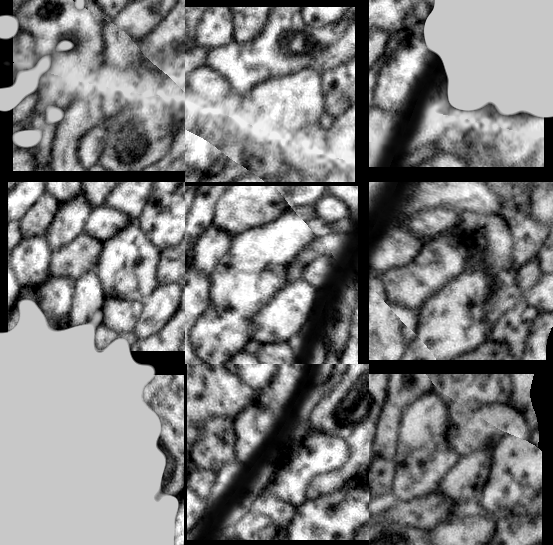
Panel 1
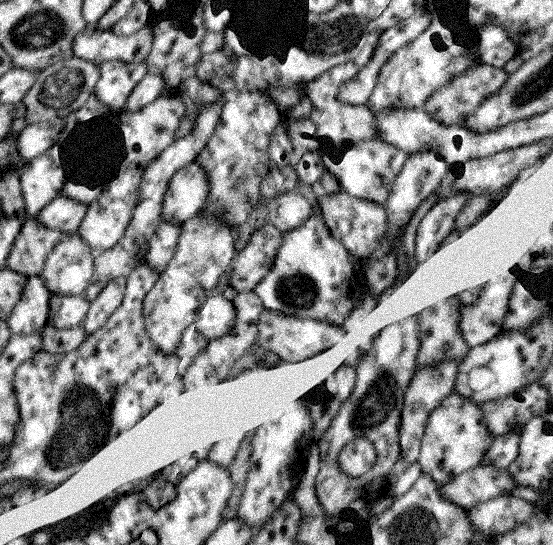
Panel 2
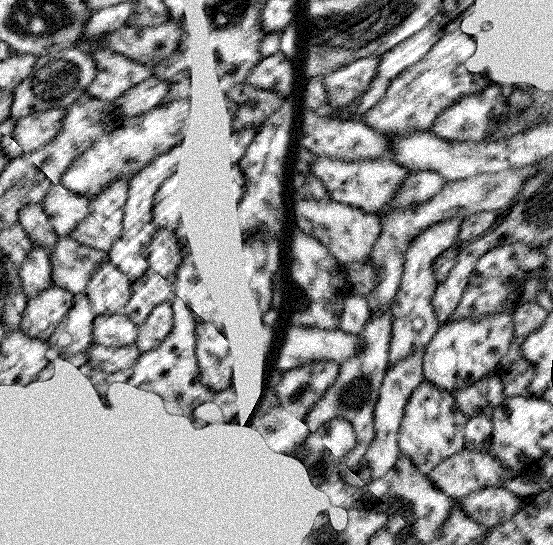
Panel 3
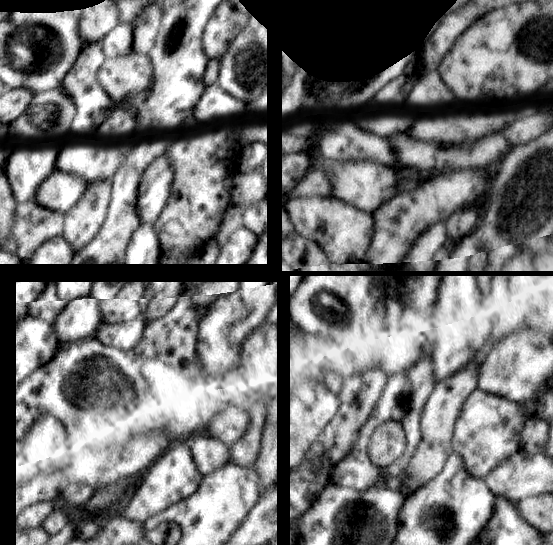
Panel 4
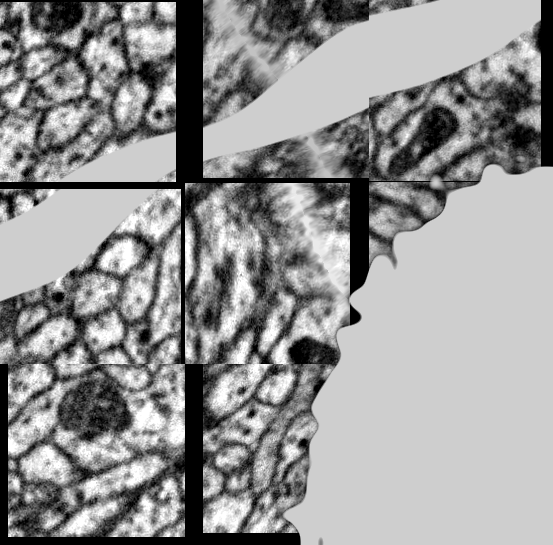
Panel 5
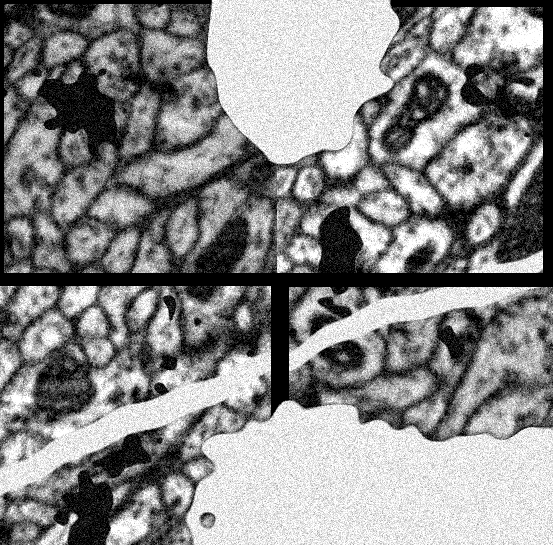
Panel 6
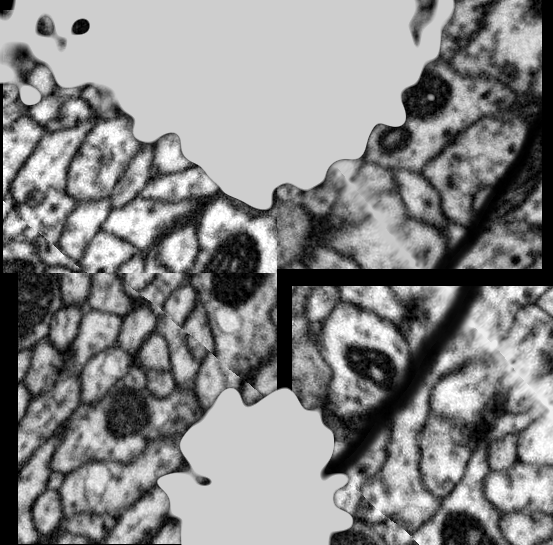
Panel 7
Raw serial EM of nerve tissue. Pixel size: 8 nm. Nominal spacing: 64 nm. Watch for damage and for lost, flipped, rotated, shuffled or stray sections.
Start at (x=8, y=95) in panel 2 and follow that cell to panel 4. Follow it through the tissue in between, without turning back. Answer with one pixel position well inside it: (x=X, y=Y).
(x=11, y=103)

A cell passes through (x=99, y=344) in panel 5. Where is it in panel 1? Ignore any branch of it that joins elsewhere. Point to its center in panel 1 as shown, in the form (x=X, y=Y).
(x=128, y=269)

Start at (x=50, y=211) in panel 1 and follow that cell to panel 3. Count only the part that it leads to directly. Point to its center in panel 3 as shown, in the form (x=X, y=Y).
(x=15, y=242)

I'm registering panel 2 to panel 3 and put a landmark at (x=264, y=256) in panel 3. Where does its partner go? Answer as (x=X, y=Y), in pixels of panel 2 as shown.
(x=216, y=263)

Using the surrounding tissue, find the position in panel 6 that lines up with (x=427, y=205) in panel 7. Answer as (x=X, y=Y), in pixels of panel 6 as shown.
(x=431, y=213)

